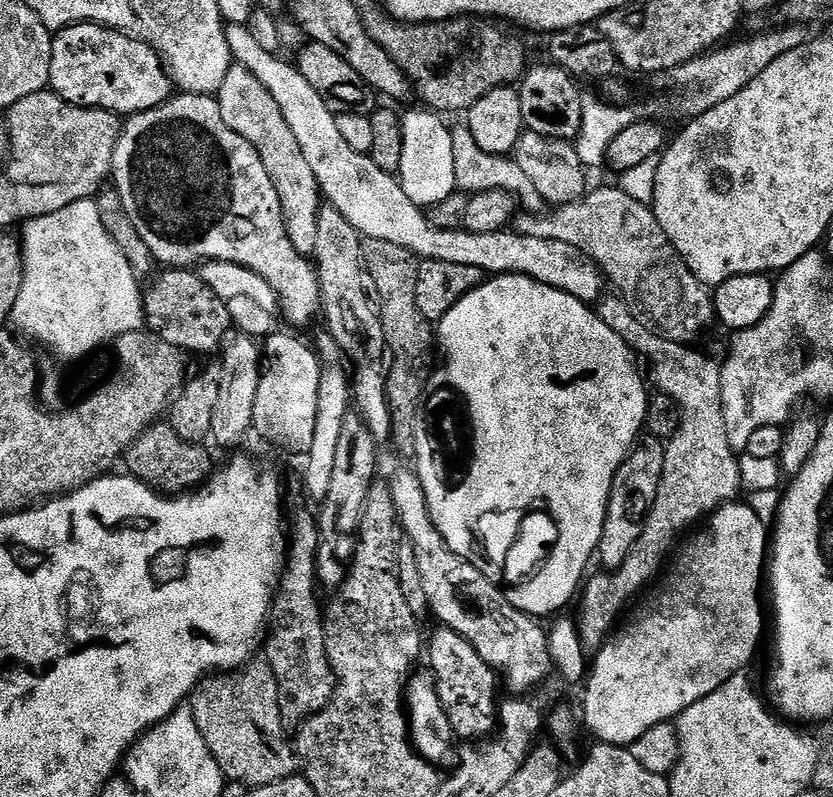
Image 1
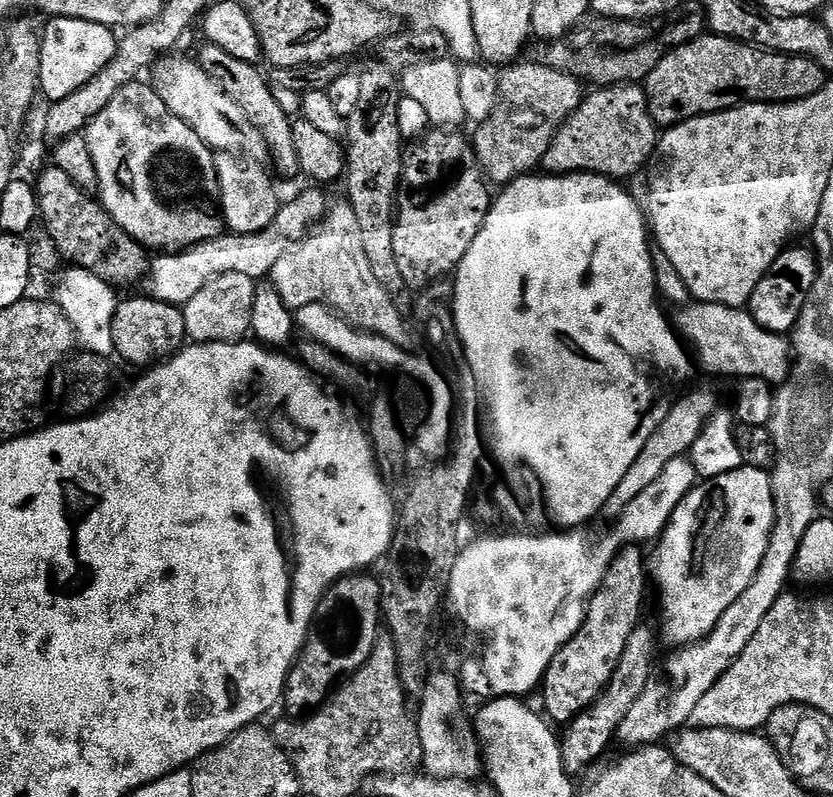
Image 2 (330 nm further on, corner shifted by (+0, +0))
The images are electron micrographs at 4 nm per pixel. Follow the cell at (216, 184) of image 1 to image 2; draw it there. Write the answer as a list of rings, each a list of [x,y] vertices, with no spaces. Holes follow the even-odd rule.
[[[143,82],[132,84],[118,89],[114,98],[110,99],[109,104],[91,122],[89,122],[83,137],[89,144],[90,157],[94,160],[94,167],[97,170],[97,182],[99,184],[98,199],[103,204],[106,211],[118,222],[118,226],[126,235],[132,237],[139,244],[144,245],[145,249],[160,248],[156,250],[183,250],[193,248],[195,244],[201,244],[207,240],[212,240],[215,236],[221,235],[225,231],[226,225],[220,206],[220,183],[216,173],[217,153],[209,148],[207,142],[198,138],[198,134],[182,118],[178,118],[162,102],[159,91],[151,83]]]

